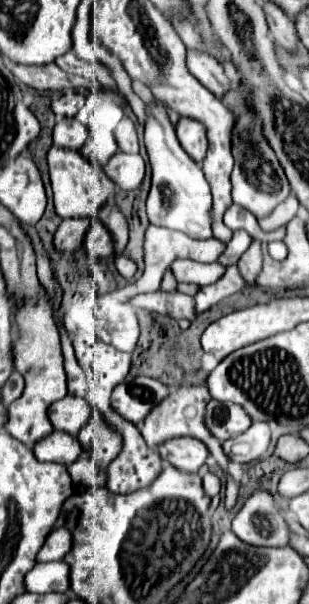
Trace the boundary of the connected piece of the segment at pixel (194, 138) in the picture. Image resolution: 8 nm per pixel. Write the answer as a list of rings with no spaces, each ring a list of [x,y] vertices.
[[[181,118],[175,128],[175,134],[179,136],[179,144],[183,144],[185,152],[197,164],[201,164],[201,160],[207,152],[207,136],[205,136],[203,124],[199,124],[197,120],[191,120],[191,118]]]

